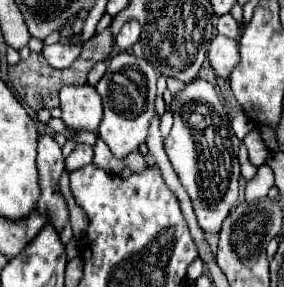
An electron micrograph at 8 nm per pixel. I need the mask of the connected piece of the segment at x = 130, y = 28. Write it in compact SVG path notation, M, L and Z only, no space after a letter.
M132 18L132 20L124 22L120 34L116 36L116 44L118 44L122 50L128 50L128 48L132 48L132 46L138 42L138 38L140 38L140 24Z

